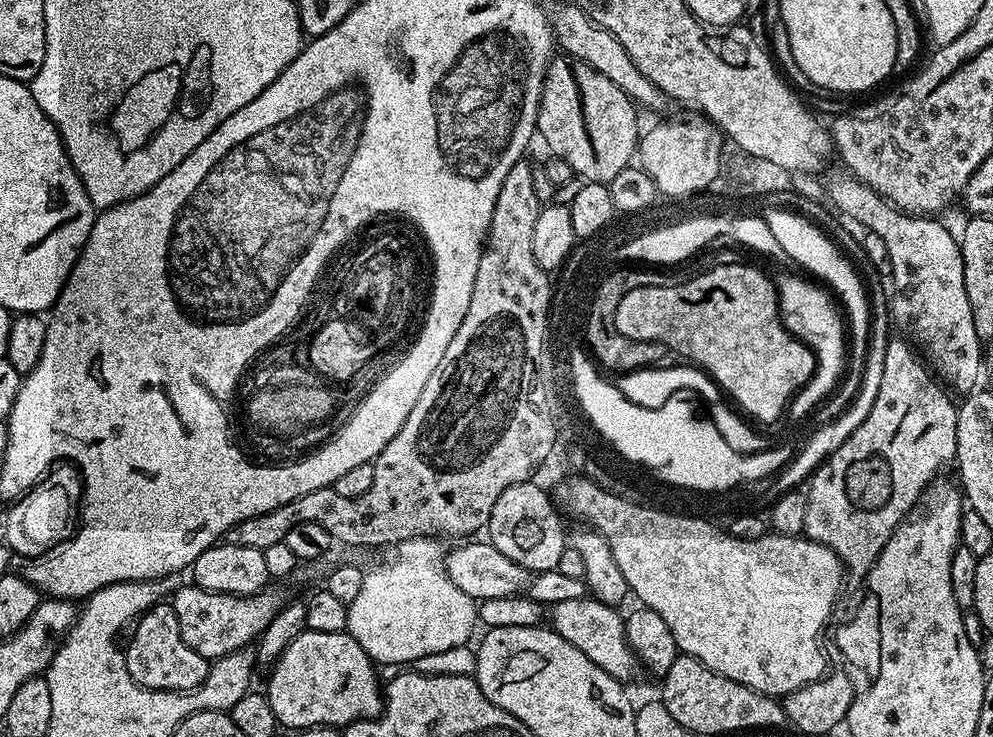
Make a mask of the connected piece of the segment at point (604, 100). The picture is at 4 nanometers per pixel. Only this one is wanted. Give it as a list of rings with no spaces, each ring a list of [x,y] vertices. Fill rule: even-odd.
[[[562,56],[549,65],[536,127],[539,137],[543,138],[549,148],[547,151],[569,162],[575,175],[587,183],[608,184],[614,180],[619,171],[631,165],[637,153],[640,137],[637,126],[638,115],[635,101],[620,87],[615,86],[610,78],[606,78],[589,64]]]

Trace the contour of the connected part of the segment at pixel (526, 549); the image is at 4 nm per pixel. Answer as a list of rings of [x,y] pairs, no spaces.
[[[536,482],[515,484],[510,486],[510,490],[502,490],[498,502],[494,502],[494,510],[490,510],[487,539],[498,550],[502,550],[506,558],[518,562],[518,566],[522,566],[530,574],[556,568],[558,558],[562,558],[562,550],[566,547],[566,532],[564,536],[561,513],[554,500],[553,504]]]

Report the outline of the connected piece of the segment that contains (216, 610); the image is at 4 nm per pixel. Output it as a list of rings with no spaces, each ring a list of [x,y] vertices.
[[[185,583],[170,597],[172,608],[178,614],[178,630],[182,630],[182,642],[209,662],[230,654],[239,648],[247,648],[259,640],[260,635],[270,626],[270,622],[286,603],[286,597],[276,586],[269,586],[253,596],[218,594],[202,590],[196,584]]]

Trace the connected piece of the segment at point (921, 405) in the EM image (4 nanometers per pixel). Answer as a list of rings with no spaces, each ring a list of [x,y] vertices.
[[[892,338],[886,346],[882,382],[870,412],[853,433],[816,468],[806,488],[808,505],[803,535],[834,550],[851,579],[853,576],[860,582],[867,581],[868,572],[882,554],[886,542],[890,542],[892,531],[915,508],[928,485],[941,475],[940,467],[943,464],[951,465],[956,459],[957,405],[952,405],[953,397],[941,387],[937,377],[914,351],[913,345],[904,340]]]

